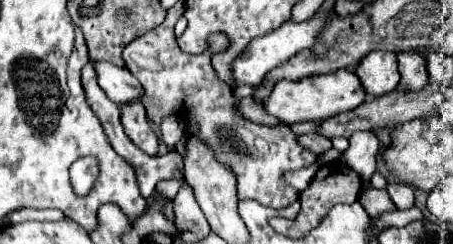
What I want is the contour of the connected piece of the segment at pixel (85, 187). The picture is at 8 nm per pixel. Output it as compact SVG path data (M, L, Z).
M84 156L70 166L70 184L76 194L90 194L94 188L94 178L98 178L98 158Z

